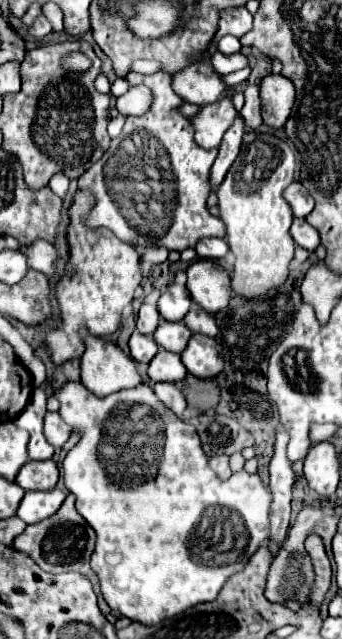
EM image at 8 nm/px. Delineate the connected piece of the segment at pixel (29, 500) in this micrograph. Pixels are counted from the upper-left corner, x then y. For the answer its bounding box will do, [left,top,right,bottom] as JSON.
[17,488,65,524]

